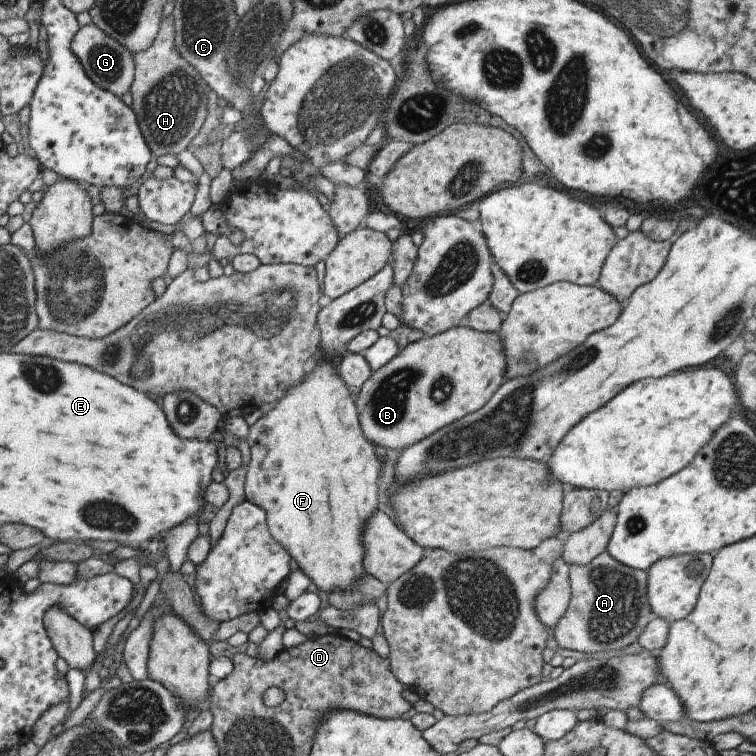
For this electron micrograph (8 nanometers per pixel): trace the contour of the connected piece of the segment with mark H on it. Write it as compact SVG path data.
M171 18L161 19L152 44L142 52L133 53L134 78L130 87L131 111L143 141L153 158L186 150L199 133L207 114L210 89L199 72L192 68L176 50Z

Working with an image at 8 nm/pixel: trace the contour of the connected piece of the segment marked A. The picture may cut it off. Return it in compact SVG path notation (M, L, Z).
M604 551L589 565L569 565L568 610L551 629L561 649L581 653L621 650L637 642L645 626L657 616L651 613L646 594L647 571L633 569L615 561Z

